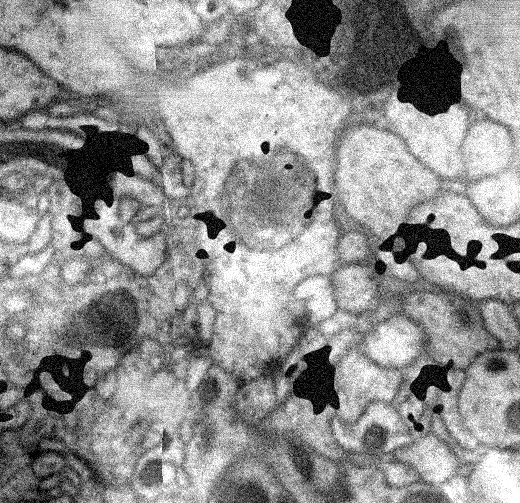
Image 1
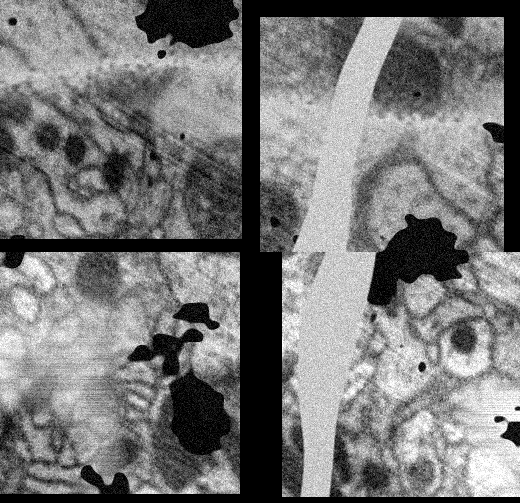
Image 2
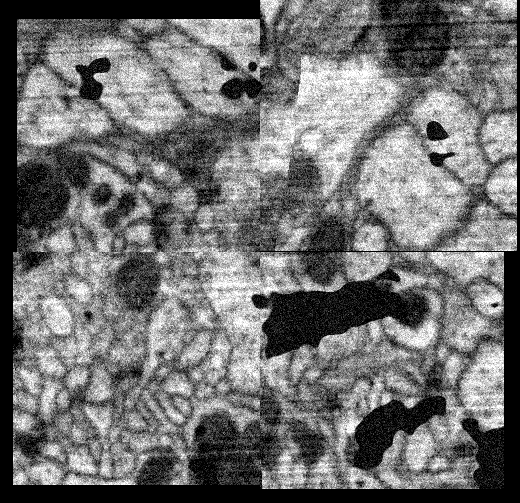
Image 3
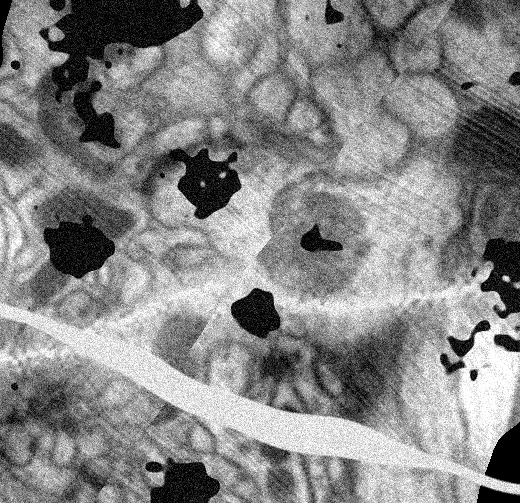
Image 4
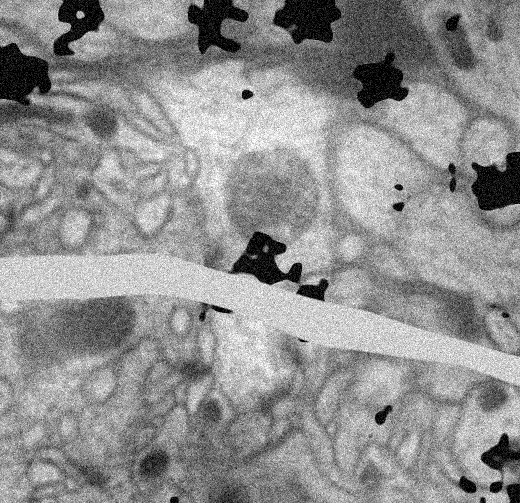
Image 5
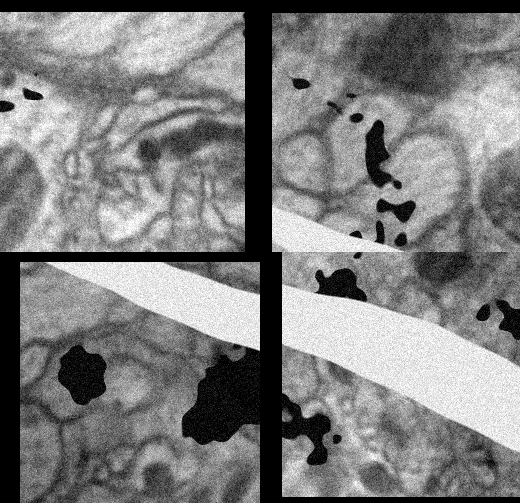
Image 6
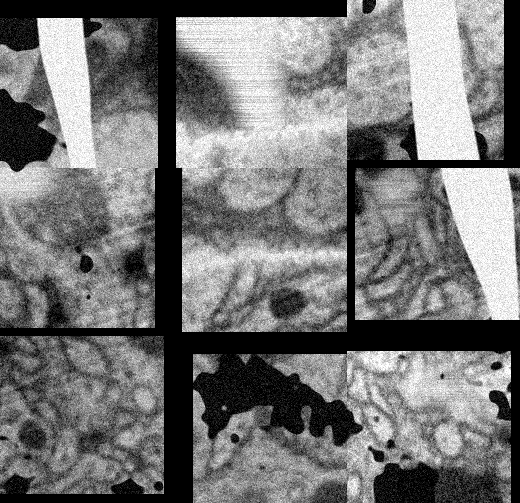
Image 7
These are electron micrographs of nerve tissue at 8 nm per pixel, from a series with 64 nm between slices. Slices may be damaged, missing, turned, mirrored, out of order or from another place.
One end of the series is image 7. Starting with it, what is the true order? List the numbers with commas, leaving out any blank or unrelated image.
7, 5, 1, 6, 4, 2, 3

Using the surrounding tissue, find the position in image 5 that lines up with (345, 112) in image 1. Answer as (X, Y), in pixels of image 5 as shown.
(348, 113)

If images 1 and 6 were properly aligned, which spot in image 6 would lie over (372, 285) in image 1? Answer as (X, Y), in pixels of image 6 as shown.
(156, 330)

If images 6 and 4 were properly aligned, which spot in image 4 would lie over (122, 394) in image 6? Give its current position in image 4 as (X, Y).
(218, 40)

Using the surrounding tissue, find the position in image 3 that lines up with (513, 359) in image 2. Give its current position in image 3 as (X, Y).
(455, 330)

